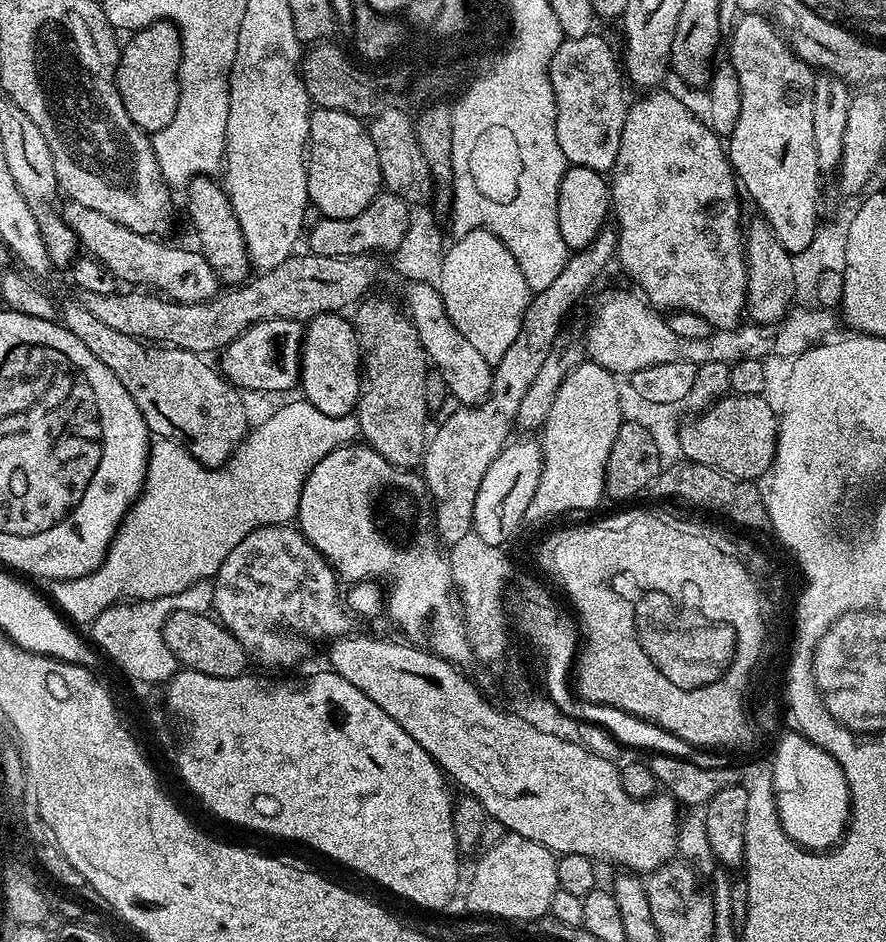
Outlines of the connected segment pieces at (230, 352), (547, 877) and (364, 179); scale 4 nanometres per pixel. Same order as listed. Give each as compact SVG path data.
M259 320L257 324L250 324L241 336L236 336L234 339L228 341L228 345L219 353L218 359L220 359L220 364L218 363L219 371L222 373L225 380L229 384L235 386L237 389L245 390L244 388L249 388L252 392L280 392L284 388L284 380L293 379L294 374L300 371L300 354L304 346L304 330L305 325L299 320Z
M511 834L501 835L500 841L487 850L489 852L477 862L476 869L472 872L472 885L466 892L467 911L481 912L484 916L501 916L504 920L531 920L531 922L536 922L541 916L549 915L552 899L557 890L557 853L530 838Z
M343 108L311 109L308 122L308 151L306 163L308 165L308 199L313 209L320 211L321 217L354 218L354 214L362 214L366 206L370 206L372 199L380 195L382 181L378 166L378 150L374 150L372 136L368 132L365 121L359 116L344 111Z

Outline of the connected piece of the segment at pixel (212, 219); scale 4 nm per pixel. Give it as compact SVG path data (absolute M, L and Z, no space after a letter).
M193 177L186 186L188 191L188 212L197 230L197 244L200 251L210 262L219 279L229 285L243 283L251 273L251 260L248 247L242 238L242 230L229 202L227 191L211 177Z

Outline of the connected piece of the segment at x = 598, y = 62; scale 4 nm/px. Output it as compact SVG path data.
M598 34L582 38L566 38L558 46L548 70L552 83L552 93L556 99L556 133L558 146L562 146L565 161L572 166L586 166L595 172L611 173L618 156L618 146L622 142L622 126L628 113L628 104L624 100L625 77L622 64L612 53L612 48Z

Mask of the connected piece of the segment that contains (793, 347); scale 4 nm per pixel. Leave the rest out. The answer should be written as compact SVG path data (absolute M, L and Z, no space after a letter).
M612 292L597 306L588 324L587 359L610 373L628 378L638 370L646 370L646 366L662 366L662 362L690 362L699 366L708 362L732 365L742 359L759 360L766 357L771 348L776 356L795 358L806 349L823 343L824 333L828 334L834 328L833 316L826 310L816 309L812 306L793 307L775 329L773 340L764 336L763 327L752 322L714 330L706 338L678 338L678 334L670 330L667 319L647 300L628 292Z

